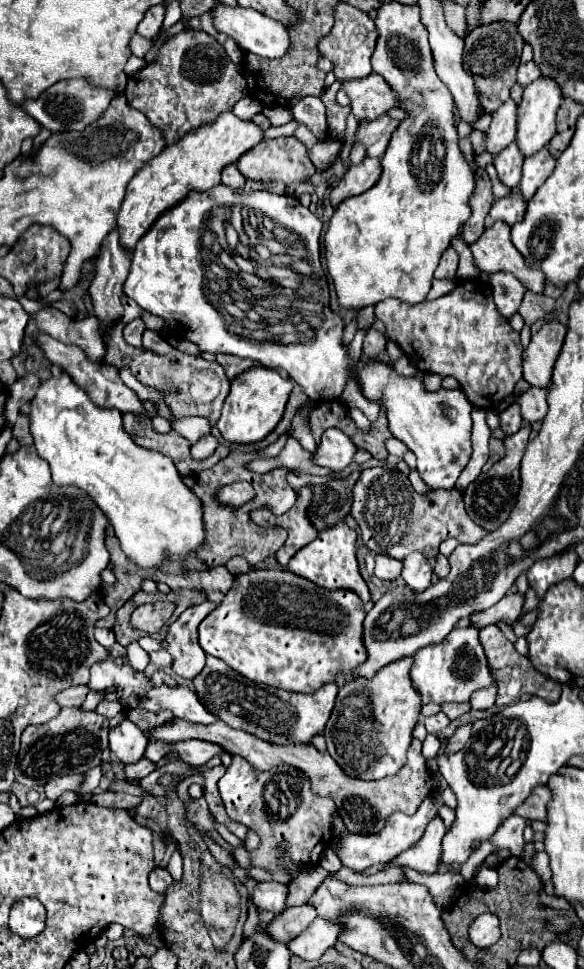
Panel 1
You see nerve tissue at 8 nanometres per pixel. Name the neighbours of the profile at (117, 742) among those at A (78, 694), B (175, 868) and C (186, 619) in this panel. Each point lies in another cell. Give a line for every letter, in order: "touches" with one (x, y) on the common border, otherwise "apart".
A: apart
B: apart
C: apart

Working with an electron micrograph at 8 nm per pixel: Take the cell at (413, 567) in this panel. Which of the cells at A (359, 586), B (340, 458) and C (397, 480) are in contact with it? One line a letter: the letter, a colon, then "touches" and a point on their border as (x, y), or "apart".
A: apart
B: apart
C: touches (419, 552)

